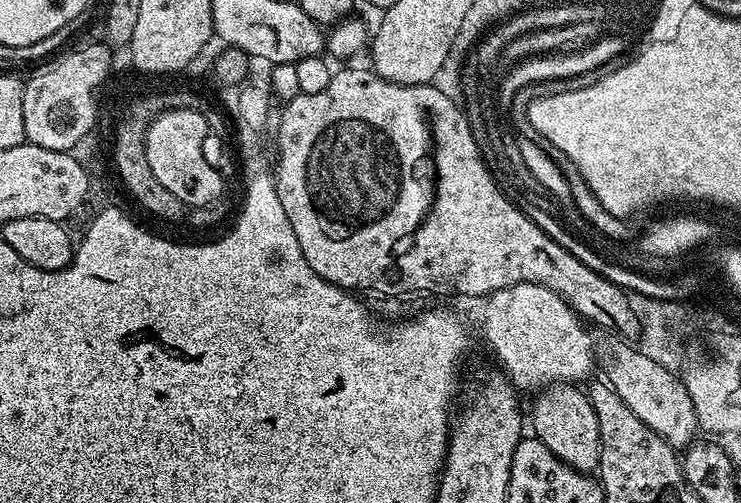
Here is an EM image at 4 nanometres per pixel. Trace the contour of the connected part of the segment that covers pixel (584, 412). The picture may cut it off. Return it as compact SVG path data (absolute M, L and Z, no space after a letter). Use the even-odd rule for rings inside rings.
M549 384L539 393L536 405L532 408L530 428L533 428L535 439L540 440L557 456L563 464L569 464L574 470L595 473L600 466L600 431L598 430L598 414L594 414L594 406L588 400L588 393L576 384Z

